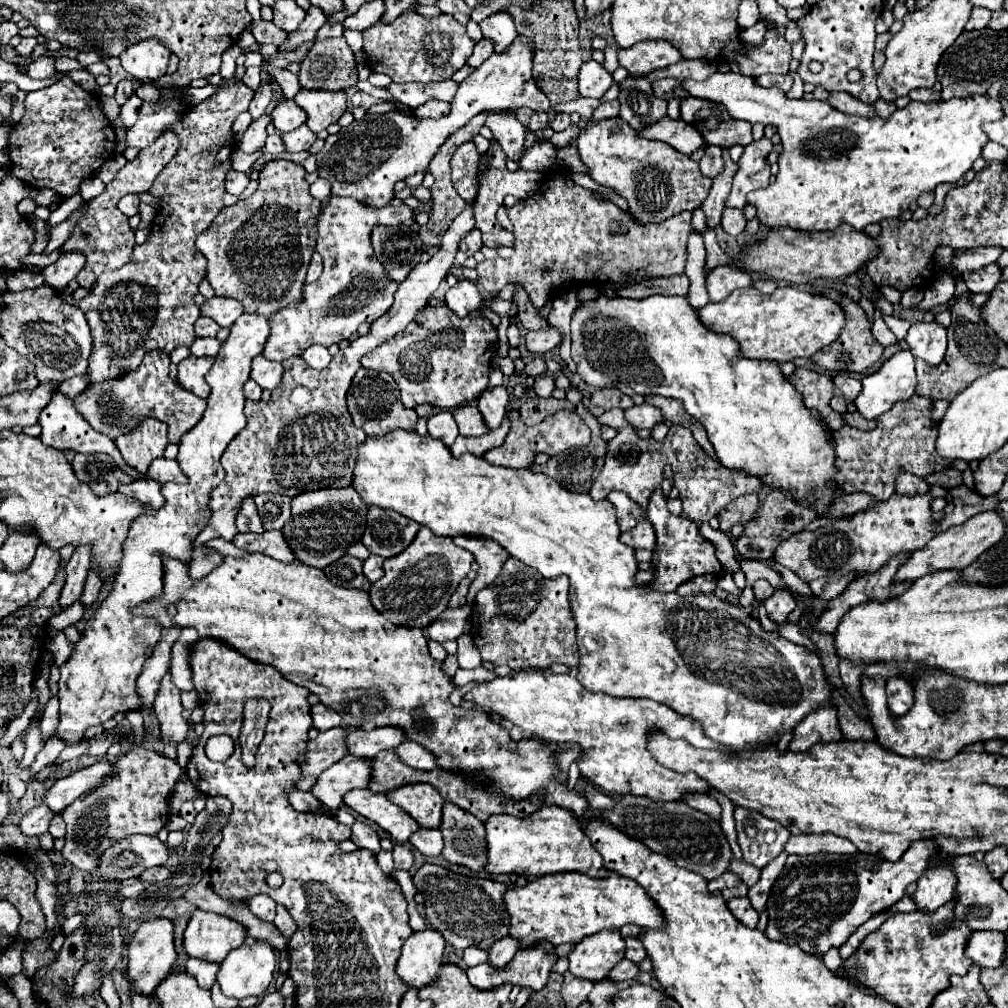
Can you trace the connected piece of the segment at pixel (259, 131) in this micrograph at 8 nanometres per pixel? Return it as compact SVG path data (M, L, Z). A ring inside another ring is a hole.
M262 115L260 119L254 119L250 123L250 127L246 129L246 133L238 139L238 149L242 149L244 153L262 149L264 141L266 141L266 125L268 123L270 123L270 115Z

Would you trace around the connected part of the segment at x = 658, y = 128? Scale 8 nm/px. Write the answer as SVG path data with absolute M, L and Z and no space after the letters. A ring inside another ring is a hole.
M664 117L664 119L644 127L640 131L640 135L646 139L664 141L684 155L692 155L704 147L704 137L700 137L700 133L696 133L696 129L692 129L692 125L688 125L682 119L674 121L670 117Z

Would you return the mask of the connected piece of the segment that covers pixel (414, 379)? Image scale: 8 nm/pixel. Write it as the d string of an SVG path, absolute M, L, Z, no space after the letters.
M444 303L426 305L408 329L396 333L396 337L364 355L362 367L390 373L398 383L402 403L408 409L430 403L438 409L452 411L478 399L480 391L488 385L496 343L496 327L484 319L480 311L472 311L468 317L460 319Z

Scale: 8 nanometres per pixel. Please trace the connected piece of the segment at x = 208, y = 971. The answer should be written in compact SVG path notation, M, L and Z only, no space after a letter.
M188 959L186 963L186 973L192 975L202 989L210 989L216 983L218 969L218 963L210 963L204 959Z

